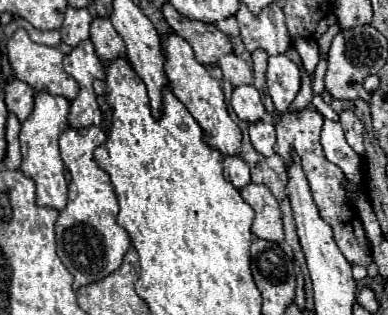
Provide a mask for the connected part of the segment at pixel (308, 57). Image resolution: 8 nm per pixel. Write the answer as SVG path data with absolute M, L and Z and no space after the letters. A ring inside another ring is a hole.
M300 39L298 43L294 43L294 47L296 47L296 51L300 53L302 67L306 69L308 77L314 79L314 69L316 69L316 65L318 65L318 61L320 61L316 41L314 41L314 39Z

